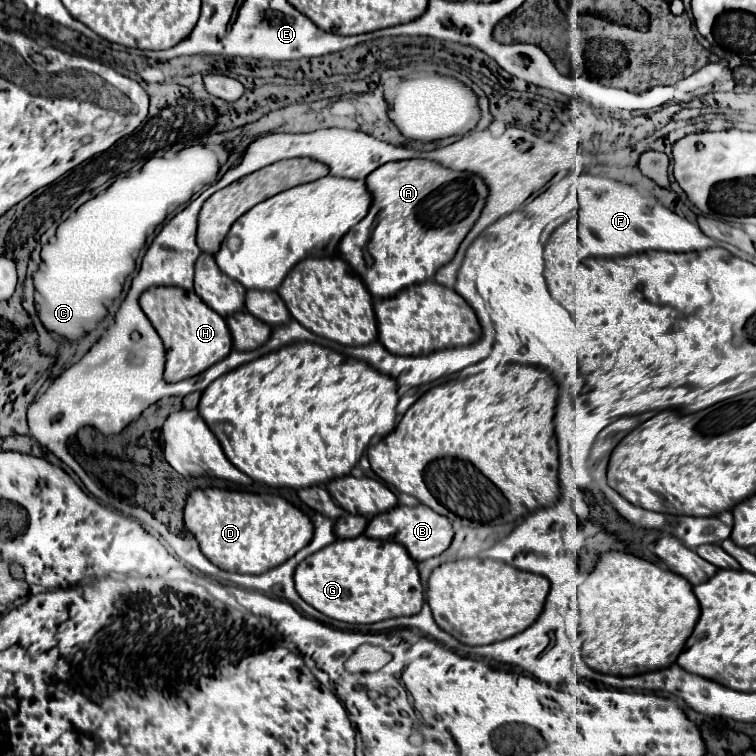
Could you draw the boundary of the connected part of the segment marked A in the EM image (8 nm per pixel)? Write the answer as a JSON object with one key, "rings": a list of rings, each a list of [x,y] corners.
{"rings":[[[402,160],[384,164],[366,176],[366,188],[372,194],[370,212],[344,234],[338,244],[338,252],[340,258],[348,262],[364,280],[374,298],[388,298],[406,286],[426,282],[438,268],[448,264],[468,230],[478,220],[488,196],[488,188],[480,176],[448,170],[430,160]]]}

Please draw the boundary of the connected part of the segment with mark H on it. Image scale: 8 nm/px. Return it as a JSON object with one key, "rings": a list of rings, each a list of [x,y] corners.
{"rings":[[[168,286],[148,288],[142,294],[140,308],[162,338],[166,350],[166,382],[180,382],[192,378],[216,364],[218,360],[226,358],[232,350],[232,338],[226,322],[212,308],[208,308],[194,292],[184,292],[182,288]]]}

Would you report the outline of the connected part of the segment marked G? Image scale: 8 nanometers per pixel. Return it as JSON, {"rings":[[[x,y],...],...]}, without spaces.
{"rings":[[[368,536],[336,540],[308,556],[298,564],[294,584],[310,606],[334,620],[350,624],[374,624],[388,618],[414,616],[424,604],[424,588],[416,562],[402,544],[394,540],[372,540]]]}

